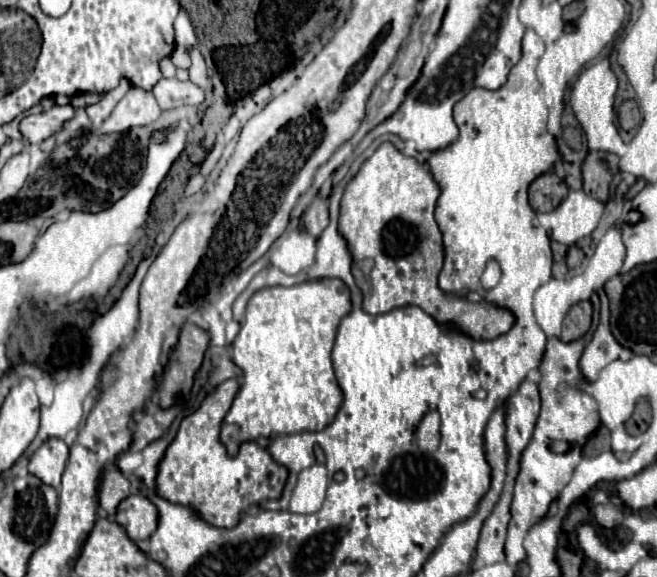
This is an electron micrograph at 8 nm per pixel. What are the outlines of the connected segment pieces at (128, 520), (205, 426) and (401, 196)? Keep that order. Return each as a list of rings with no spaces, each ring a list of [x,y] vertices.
[[[129,495],[117,509],[117,523],[125,527],[135,543],[141,543],[155,533],[159,511],[145,495]]]
[[[237,379],[221,383],[193,415],[183,419],[179,435],[169,445],[157,475],[157,491],[161,497],[171,503],[195,507],[195,511],[199,511],[199,515],[215,527],[235,527],[241,513],[251,505],[265,499],[279,499],[289,475],[289,471],[255,441],[243,443],[235,457],[227,455],[227,449],[219,439],[219,431],[237,391]]]
[[[393,143],[379,145],[379,149],[361,165],[361,171],[347,185],[341,199],[339,231],[347,239],[353,255],[353,277],[363,293],[363,309],[371,315],[379,315],[397,307],[417,305],[437,321],[451,321],[459,331],[475,339],[495,339],[497,335],[507,333],[515,323],[515,317],[509,309],[487,301],[469,301],[461,295],[447,295],[437,285],[445,255],[441,231],[435,223],[435,205],[439,199],[439,191],[441,189],[427,165],[419,163],[415,157],[403,155],[399,149],[395,149]]]

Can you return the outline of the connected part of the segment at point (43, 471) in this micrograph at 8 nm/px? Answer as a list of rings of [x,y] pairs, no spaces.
[[[49,439],[31,455],[29,473],[39,477],[45,485],[59,489],[63,465],[67,463],[67,459],[69,459],[69,447],[65,445],[65,441]]]

